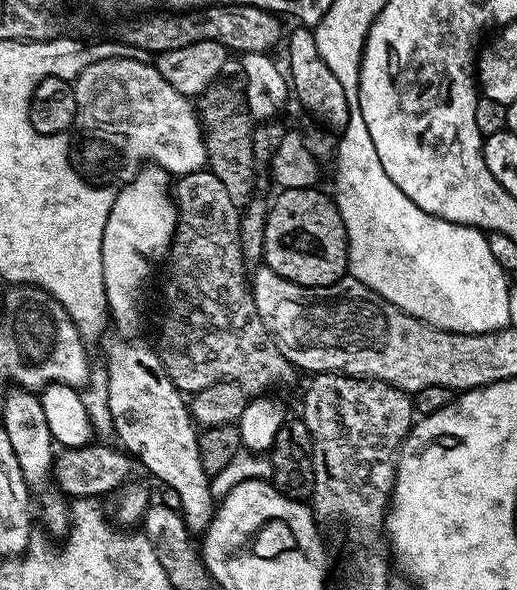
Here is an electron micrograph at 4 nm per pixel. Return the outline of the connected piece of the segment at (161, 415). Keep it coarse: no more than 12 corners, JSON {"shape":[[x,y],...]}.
{"shape":[[106,344],[116,441],[175,488],[186,528],[213,519],[182,391],[152,345]]}

